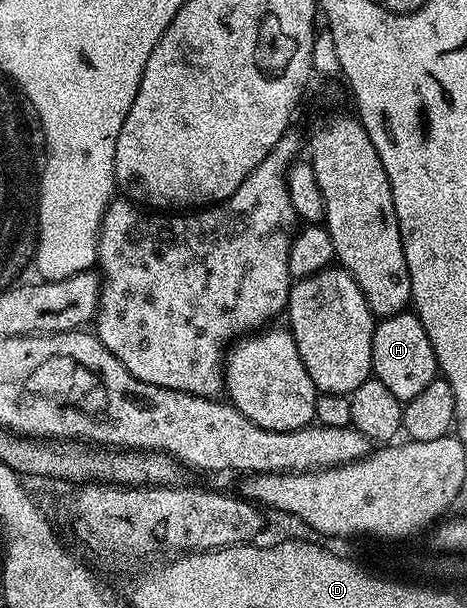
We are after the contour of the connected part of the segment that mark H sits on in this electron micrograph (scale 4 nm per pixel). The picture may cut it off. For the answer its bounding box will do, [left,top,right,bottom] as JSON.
[371,310,439,402]

